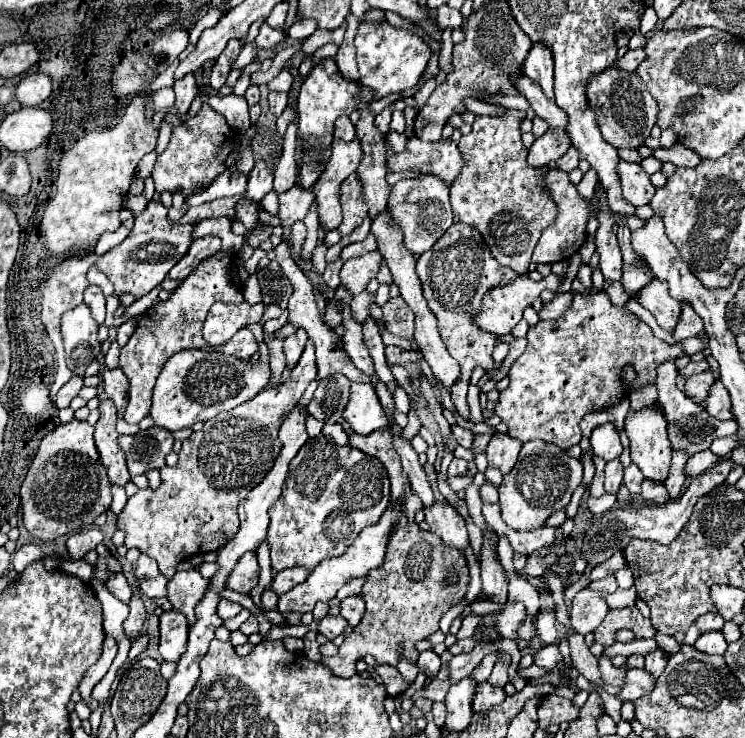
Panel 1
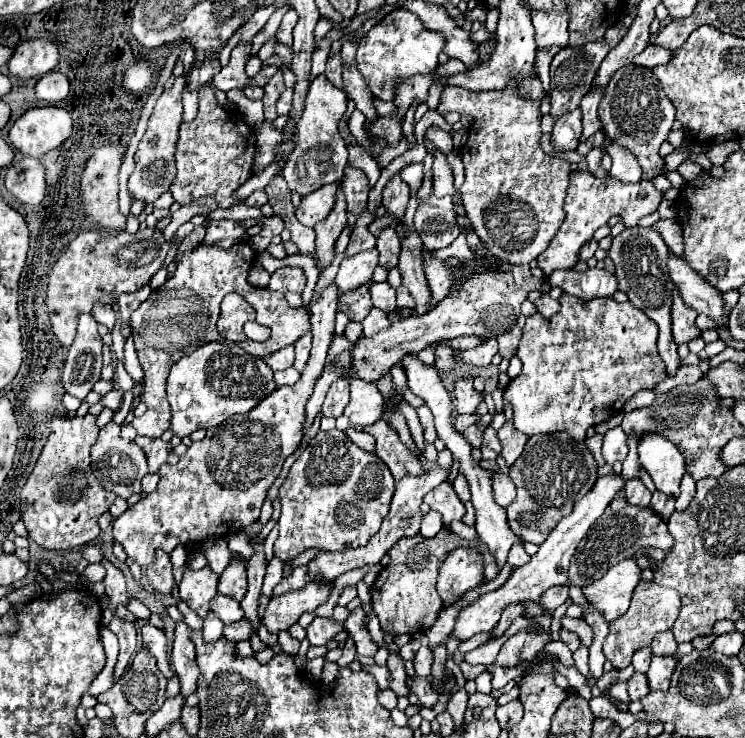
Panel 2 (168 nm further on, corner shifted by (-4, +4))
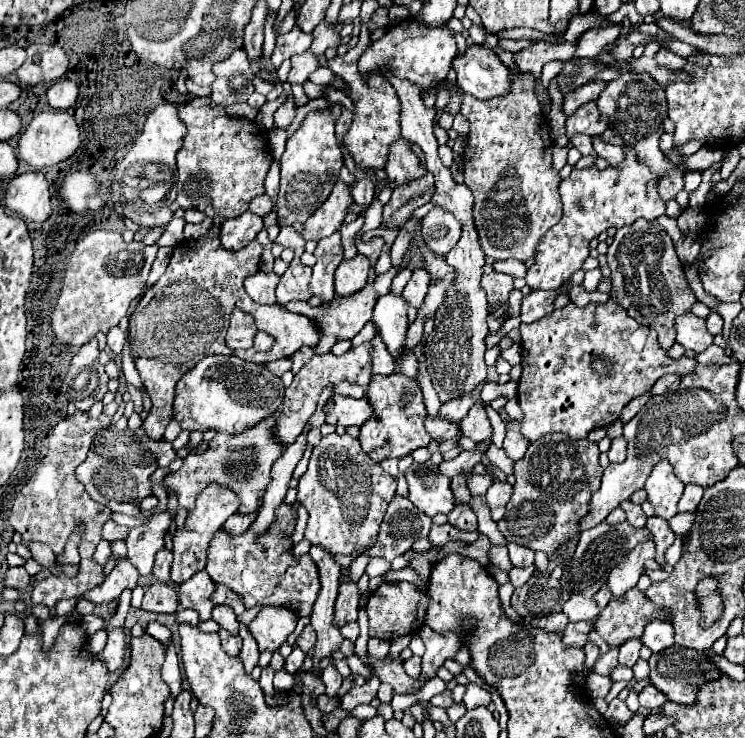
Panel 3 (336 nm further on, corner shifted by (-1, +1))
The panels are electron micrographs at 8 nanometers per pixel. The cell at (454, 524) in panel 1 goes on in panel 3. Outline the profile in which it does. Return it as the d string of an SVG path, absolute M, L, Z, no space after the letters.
M412 463L404 477L410 485L410 501L428 517L438 513L450 513L454 509L454 495L450 491L450 479L438 471L434 463Z

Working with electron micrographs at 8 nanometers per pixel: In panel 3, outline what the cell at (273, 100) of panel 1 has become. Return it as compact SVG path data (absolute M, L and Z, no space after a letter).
M290 95L290 97L278 107L278 111L276 111L276 115L274 115L274 123L276 123L276 127L286 129L286 127L292 123L294 115L296 115L296 107L294 107L292 95Z

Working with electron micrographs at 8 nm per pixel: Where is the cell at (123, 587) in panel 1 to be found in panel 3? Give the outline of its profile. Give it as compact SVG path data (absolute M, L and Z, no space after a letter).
M150 623L148 629L146 629L146 633L152 635L152 637L156 637L156 639L162 643L164 651L166 651L166 647L172 643L172 635L170 635L170 631L168 631L164 625L160 625L160 623Z

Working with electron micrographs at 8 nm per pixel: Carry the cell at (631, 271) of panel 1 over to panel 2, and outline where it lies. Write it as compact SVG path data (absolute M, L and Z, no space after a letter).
M633 226L633 228L625 228L619 236L613 238L613 246L607 252L609 258L615 262L615 276L619 280L619 290L623 290L629 296L629 302L637 308L641 308L657 326L659 326L659 356L667 366L667 374L673 376L679 368L679 354L677 354L677 344L671 336L671 290L675 288L675 284L669 280L667 274L667 244L663 242L663 238L659 236L659 232L655 232L653 228L641 228L641 226Z

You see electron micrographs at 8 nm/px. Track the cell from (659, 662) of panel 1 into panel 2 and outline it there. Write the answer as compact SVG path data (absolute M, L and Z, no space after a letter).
M667 630L657 634L651 642L651 650L653 656L677 656L677 642L673 638L673 632Z

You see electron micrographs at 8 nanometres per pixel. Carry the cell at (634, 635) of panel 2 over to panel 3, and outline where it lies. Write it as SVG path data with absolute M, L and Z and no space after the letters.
M632 587L626 595L622 595L622 599L610 599L606 609L598 615L594 629L608 641L610 647L620 647L630 637L640 639L646 623L656 617L670 619L670 615L654 607L654 603L650 603L638 587Z

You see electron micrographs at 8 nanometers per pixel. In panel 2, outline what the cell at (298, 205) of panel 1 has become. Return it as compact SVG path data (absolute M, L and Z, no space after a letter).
M325 184L325 188L319 188L317 192L311 192L309 196L303 196L299 206L295 208L295 216L305 226L315 226L317 222L325 220L325 216L331 212L335 202L337 184Z

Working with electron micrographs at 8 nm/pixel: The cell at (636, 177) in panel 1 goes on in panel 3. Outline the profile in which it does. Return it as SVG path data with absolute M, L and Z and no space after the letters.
M592 137L592 145L594 145L594 151L598 157L604 157L610 165L618 165L622 161L622 147L616 147L616 145L610 145L610 143L604 143L600 137Z

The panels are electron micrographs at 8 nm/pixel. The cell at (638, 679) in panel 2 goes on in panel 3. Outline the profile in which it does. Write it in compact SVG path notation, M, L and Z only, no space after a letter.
M648 685L642 693L640 693L640 705L644 709L650 709L650 711L658 711L664 703L668 703L666 695L662 695L662 691L656 691L654 693L654 687Z

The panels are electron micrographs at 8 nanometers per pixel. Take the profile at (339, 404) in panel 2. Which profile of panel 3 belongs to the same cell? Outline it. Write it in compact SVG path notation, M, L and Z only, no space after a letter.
M338 383L334 393L340 393L340 395L348 395L348 397L354 397L354 399L360 399L364 397L364 389L360 385L354 385L354 383Z

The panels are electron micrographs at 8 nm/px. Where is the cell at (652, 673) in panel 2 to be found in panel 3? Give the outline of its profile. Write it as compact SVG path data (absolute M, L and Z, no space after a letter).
M672 645L666 651L654 653L648 659L648 663L650 663L650 683L656 689L660 689L670 701L680 703L680 705L694 705L698 687L702 687L702 683L710 683L722 675L722 671L714 665L712 659L708 659L708 655L690 651L690 649L682 649L678 645Z

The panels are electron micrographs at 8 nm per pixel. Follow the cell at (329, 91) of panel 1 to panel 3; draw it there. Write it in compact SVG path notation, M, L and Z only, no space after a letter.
M334 105L332 109L326 109L326 111L312 111L302 127L286 141L286 151L282 153L280 157L280 167L282 167L282 181L280 181L280 193L278 193L278 205L276 205L276 213L278 213L278 225L284 227L284 225L294 225L296 221L298 223L306 223L306 219L328 199L334 183L338 181L338 171L342 169L344 165L344 159L342 159L342 151L340 151L340 145L338 145L338 139L336 139L336 133L334 133L334 121L338 119L342 111L342 105Z

